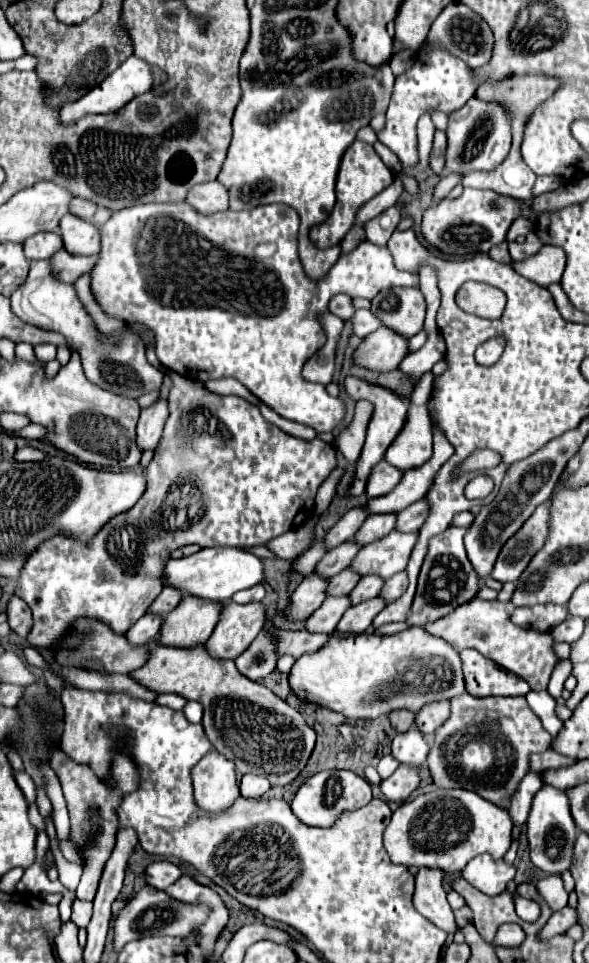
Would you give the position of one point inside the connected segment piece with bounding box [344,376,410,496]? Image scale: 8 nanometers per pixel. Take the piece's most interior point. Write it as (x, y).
(390, 409)

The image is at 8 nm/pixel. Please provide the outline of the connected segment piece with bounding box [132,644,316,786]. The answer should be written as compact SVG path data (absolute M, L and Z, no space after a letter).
M198 644L194 648L172 648L172 646L158 646L154 652L150 652L150 660L132 672L132 676L144 684L146 688L164 694L174 692L184 696L186 700L196 700L204 706L204 718L202 726L206 730L208 740L214 744L214 748L232 760L236 764L238 774L248 772L262 772L262 776L268 776L272 786L286 786L290 784L306 766L314 742L316 732L306 724L302 714L292 708L286 700L278 698L272 690L262 686L260 682L252 682L246 676L242 676L234 664L234 660L216 660L210 656L204 644Z

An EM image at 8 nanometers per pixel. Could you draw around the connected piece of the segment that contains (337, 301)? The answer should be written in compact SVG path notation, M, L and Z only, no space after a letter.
M342 294L342 296L336 296L332 300L332 314L340 316L342 320L350 320L354 316L354 304L352 304L352 298Z

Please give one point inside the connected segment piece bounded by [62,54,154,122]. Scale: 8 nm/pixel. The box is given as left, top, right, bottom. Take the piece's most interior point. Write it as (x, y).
(134, 76)

